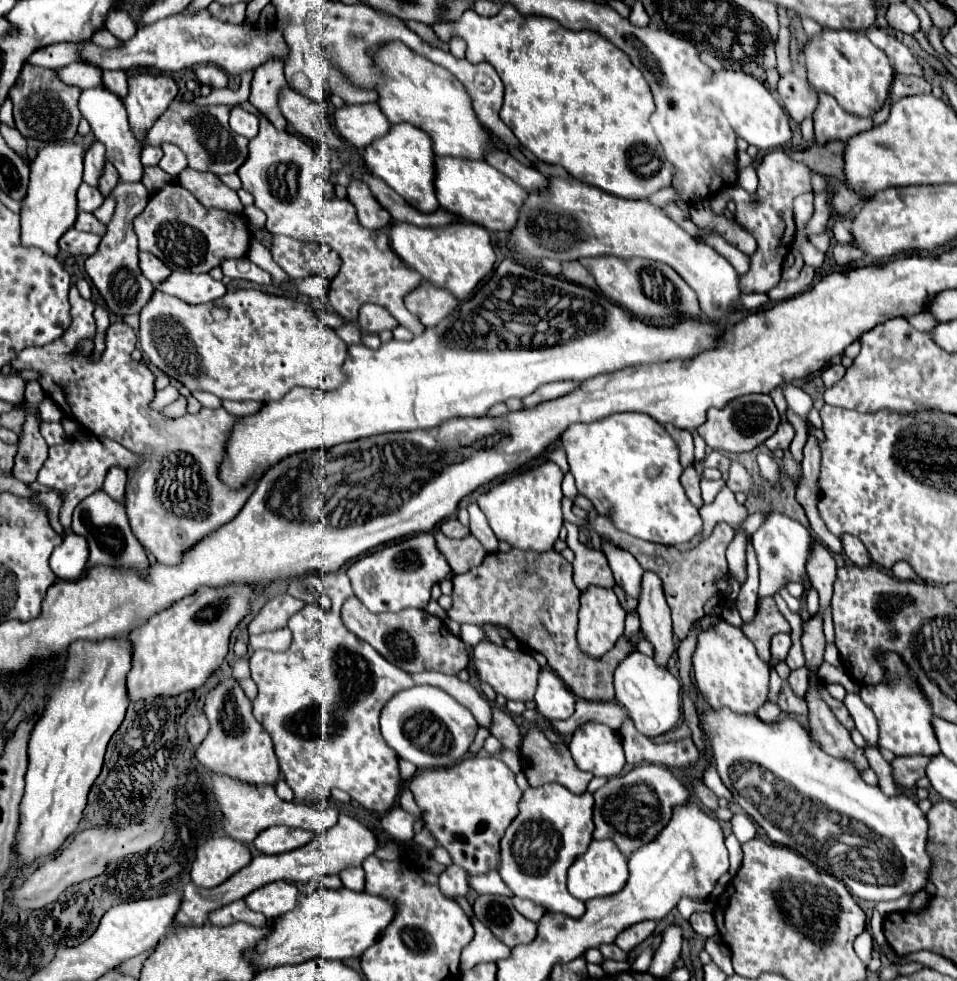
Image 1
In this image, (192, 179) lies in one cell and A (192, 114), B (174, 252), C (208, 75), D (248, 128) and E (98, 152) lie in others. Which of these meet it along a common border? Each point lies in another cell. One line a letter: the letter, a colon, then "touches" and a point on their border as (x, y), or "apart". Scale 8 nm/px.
A: touches (203, 170)
B: touches (205, 205)
C: apart
D: apart
E: apart

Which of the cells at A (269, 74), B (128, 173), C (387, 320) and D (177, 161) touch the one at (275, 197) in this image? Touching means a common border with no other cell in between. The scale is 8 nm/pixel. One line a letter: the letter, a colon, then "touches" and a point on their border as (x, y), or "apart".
A: touches (274, 125)
B: apart
C: touches (382, 307)
D: apart

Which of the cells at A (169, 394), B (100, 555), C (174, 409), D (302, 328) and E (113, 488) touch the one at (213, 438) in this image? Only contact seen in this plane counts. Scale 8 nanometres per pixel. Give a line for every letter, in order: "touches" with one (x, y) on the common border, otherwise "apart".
A: touches (150, 406)
B: touches (131, 529)
C: touches (171, 418)
D: touches (137, 339)
E: touches (125, 487)

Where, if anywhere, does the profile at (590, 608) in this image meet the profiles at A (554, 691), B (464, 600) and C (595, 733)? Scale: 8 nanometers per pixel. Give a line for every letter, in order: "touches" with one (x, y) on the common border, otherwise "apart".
A: apart
B: touches (577, 641)
C: apart

